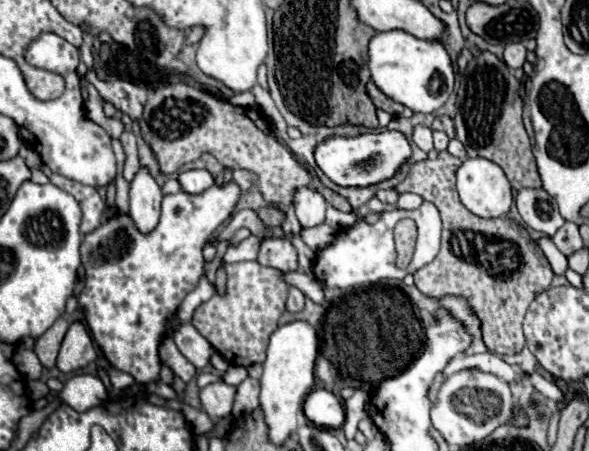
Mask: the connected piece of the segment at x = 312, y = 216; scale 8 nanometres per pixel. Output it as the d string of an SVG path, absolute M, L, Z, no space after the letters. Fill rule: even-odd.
M300 187L294 197L294 205L296 205L296 217L304 229L318 227L324 223L324 211L328 205L316 189Z

